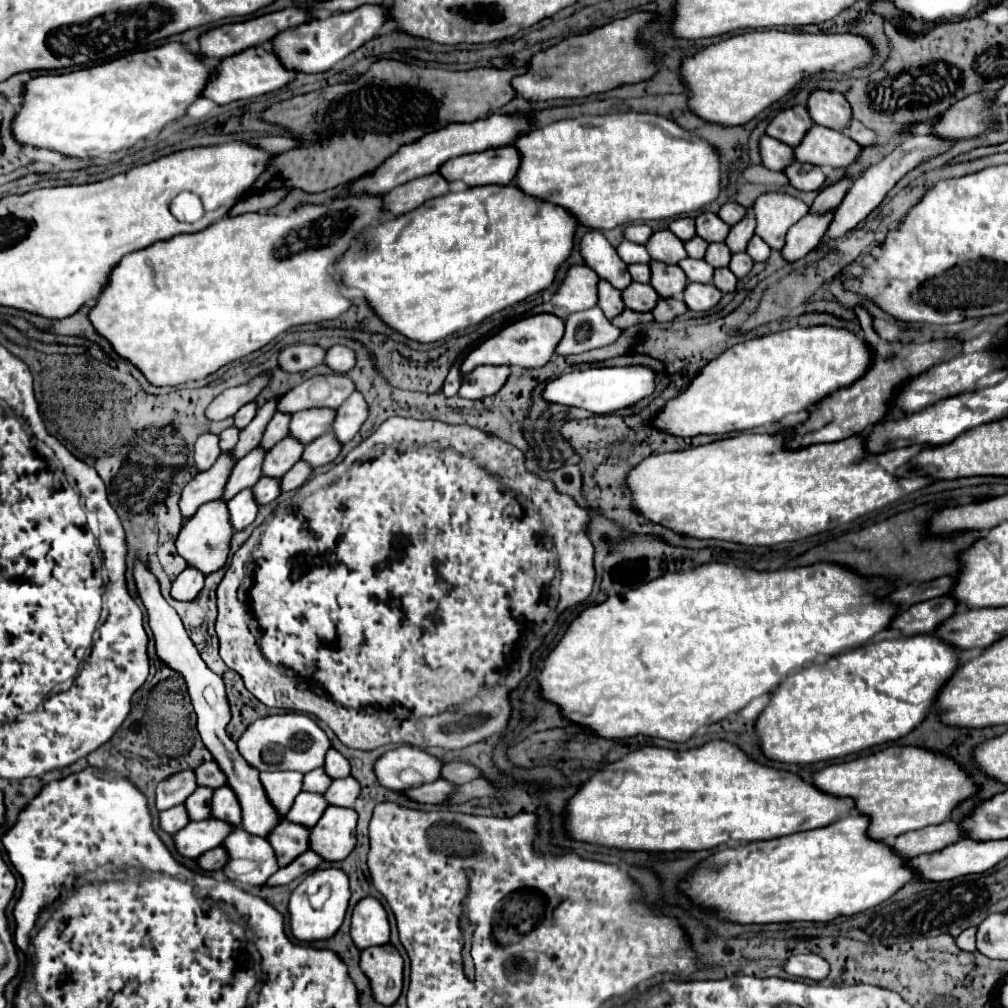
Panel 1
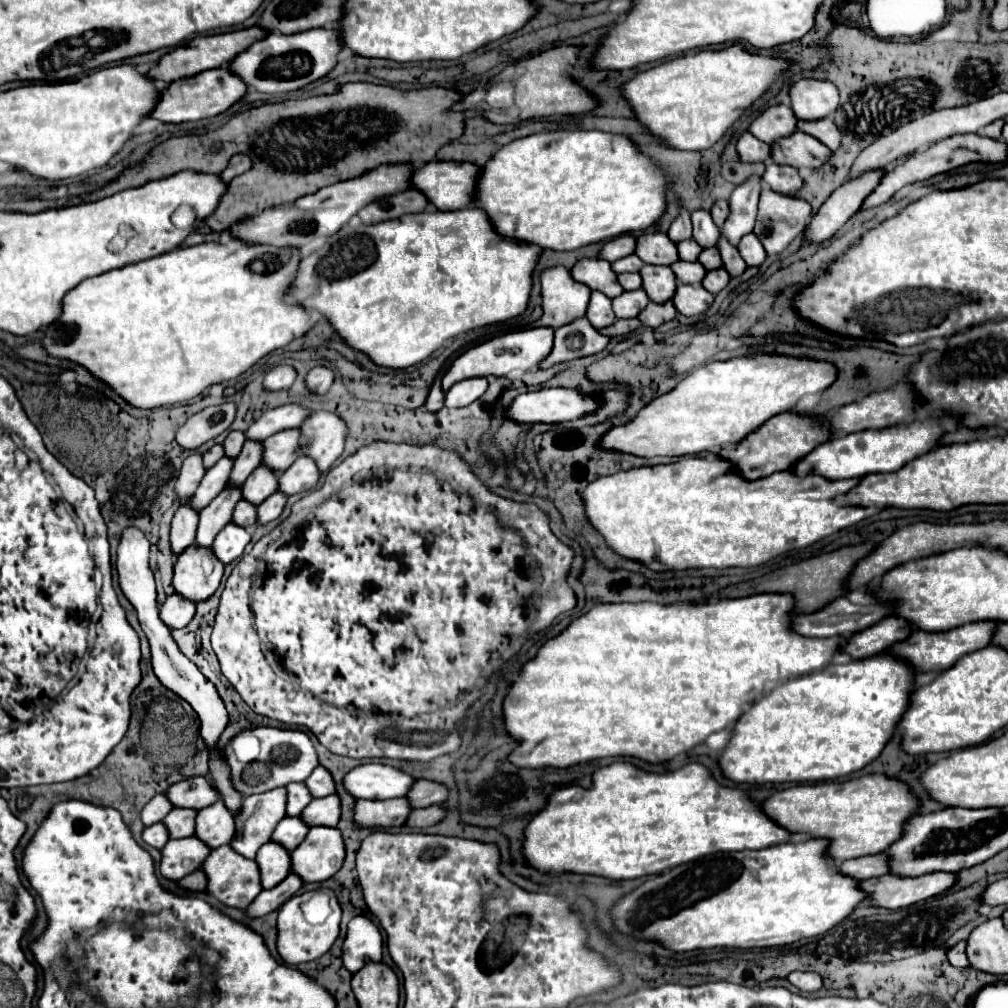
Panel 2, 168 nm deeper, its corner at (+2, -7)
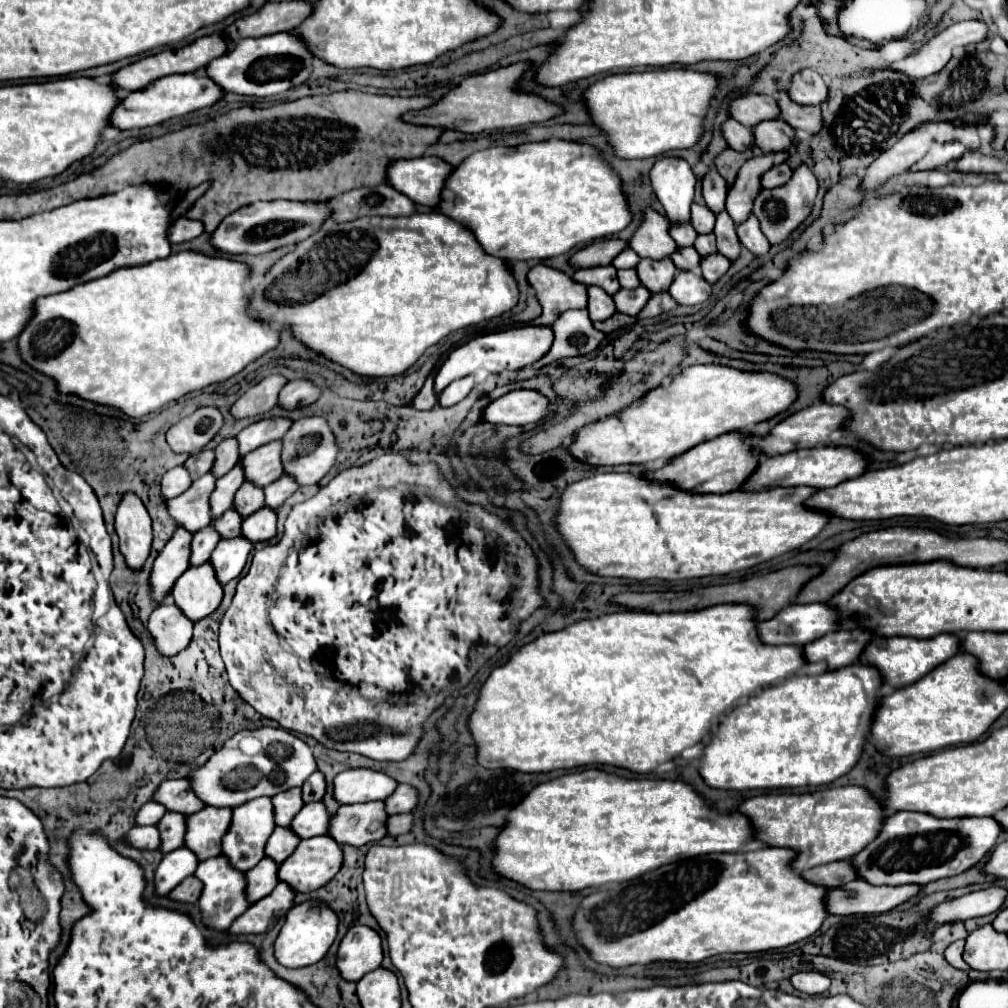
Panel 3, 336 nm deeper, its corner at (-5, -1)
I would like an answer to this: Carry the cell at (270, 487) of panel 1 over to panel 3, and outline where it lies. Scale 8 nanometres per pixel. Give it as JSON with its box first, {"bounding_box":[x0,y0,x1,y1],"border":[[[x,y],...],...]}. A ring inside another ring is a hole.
{"bounding_box":[212,510,240,538],"border":[[[226,510],[218,520],[212,522],[212,526],[216,526],[216,532],[220,534],[220,538],[236,538],[240,536],[240,514],[236,510]]]}

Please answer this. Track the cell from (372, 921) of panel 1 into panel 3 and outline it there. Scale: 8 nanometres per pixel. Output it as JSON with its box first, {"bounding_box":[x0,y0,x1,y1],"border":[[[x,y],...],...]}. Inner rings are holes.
{"bounding_box":[336,924,382,982],"border":[[[354,924],[340,942],[336,968],[346,982],[358,982],[364,974],[376,970],[382,962],[382,940],[368,926]]]}

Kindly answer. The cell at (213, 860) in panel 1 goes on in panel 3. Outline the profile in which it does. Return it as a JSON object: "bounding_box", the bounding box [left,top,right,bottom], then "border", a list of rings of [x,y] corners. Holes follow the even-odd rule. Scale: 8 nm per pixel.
{"bounding_box":[168,876,202,904],"border":[[[194,876],[184,878],[184,882],[180,882],[170,894],[168,898],[174,902],[184,902],[184,904],[194,904],[200,898],[202,892],[202,882]]]}

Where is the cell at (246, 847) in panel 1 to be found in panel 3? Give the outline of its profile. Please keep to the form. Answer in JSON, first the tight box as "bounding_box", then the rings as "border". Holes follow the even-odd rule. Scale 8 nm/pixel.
{"bounding_box":[194,856,248,932],"border":[[[216,856],[216,858],[210,858],[206,862],[200,862],[194,876],[204,884],[202,888],[202,896],[198,900],[200,904],[200,918],[202,918],[202,924],[210,930],[216,930],[216,932],[222,932],[222,930],[228,930],[228,926],[240,916],[244,914],[244,910],[248,908],[248,902],[246,902],[246,894],[244,894],[244,886],[246,886],[246,880],[244,880],[244,872],[238,872],[234,870],[228,860],[224,856]]]}

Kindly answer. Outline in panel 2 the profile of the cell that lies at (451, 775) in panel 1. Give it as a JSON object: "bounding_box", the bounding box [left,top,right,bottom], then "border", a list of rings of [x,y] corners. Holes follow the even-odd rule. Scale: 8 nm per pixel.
{"bounding_box":[409,778,449,808],"border":[[[421,778],[417,780],[417,784],[411,788],[413,792],[409,792],[409,800],[413,808],[423,808],[423,806],[431,806],[431,804],[439,804],[443,800],[447,800],[449,796],[449,788],[441,782],[435,780],[427,780]]]}

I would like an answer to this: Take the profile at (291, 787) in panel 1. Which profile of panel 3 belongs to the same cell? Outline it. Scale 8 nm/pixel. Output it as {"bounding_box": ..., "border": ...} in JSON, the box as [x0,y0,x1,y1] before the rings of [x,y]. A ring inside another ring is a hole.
{"bounding_box":[222,798,274,870],"border":[[[256,798],[232,808],[232,826],[222,838],[222,854],[236,866],[236,870],[250,870],[264,858],[264,846],[274,830],[274,810],[270,798]]]}

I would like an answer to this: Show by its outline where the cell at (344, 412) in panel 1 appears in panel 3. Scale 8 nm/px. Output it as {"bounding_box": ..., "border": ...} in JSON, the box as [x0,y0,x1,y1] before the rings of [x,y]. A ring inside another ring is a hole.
{"bounding_box":[282,416,336,486],"border":[[[308,416],[300,418],[292,424],[288,434],[282,438],[282,462],[284,462],[284,474],[292,476],[298,486],[318,484],[324,474],[334,466],[336,460],[336,440],[328,426],[328,422],[320,416]]]}

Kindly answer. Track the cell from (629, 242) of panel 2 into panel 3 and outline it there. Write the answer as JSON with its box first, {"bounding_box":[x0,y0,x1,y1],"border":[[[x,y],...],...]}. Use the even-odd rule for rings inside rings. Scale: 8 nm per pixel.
{"bounding_box":[568,240,628,268],"border":[[[600,240],[578,252],[574,252],[568,260],[572,268],[590,268],[590,266],[608,266],[616,254],[622,252],[628,244],[622,240]]]}

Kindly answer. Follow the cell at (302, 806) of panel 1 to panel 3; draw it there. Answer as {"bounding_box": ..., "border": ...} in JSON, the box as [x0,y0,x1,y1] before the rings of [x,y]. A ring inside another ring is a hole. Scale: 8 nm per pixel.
{"bounding_box":[264,828,300,864],"border":[[[276,828],[266,842],[264,854],[268,858],[272,858],[276,864],[282,864],[294,852],[298,842],[300,842],[300,838],[290,828]]]}

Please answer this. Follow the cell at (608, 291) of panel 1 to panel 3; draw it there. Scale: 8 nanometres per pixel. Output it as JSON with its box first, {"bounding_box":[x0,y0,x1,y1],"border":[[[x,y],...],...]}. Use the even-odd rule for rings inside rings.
{"bounding_box":[588,286,616,322],"border":[[[588,286],[588,312],[590,312],[592,322],[610,318],[616,312],[612,296],[600,290],[598,286]]]}

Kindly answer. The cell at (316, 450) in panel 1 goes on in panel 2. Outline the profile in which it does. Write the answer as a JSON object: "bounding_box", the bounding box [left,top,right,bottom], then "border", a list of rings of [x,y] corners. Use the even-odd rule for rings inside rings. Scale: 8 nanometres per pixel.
{"bounding_box":[279,456,321,496],"border":[[[299,456],[279,478],[279,490],[285,492],[287,496],[305,492],[317,486],[321,478],[321,472],[317,472],[317,464],[309,460],[307,456]]]}

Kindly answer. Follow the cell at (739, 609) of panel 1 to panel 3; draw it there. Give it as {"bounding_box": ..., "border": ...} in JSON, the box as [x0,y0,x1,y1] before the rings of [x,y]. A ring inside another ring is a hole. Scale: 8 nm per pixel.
{"bounding_box":[468,604,804,774],"border":[[[722,604],[710,606],[698,612],[614,612],[604,614],[592,620],[580,620],[560,632],[548,632],[538,636],[534,642],[522,646],[510,656],[504,666],[492,670],[486,682],[480,688],[480,696],[474,704],[474,710],[468,718],[468,730],[476,746],[476,762],[488,770],[516,770],[526,774],[550,772],[550,770],[568,770],[588,764],[608,764],[616,768],[626,768],[636,774],[648,774],[662,762],[676,758],[684,748],[698,744],[710,732],[710,720],[724,714],[738,698],[754,694],[760,686],[774,684],[774,680],[784,680],[792,676],[800,666],[804,666],[802,648],[798,646],[766,646],[758,640],[756,622],[752,620],[752,610],[740,604]]]}

